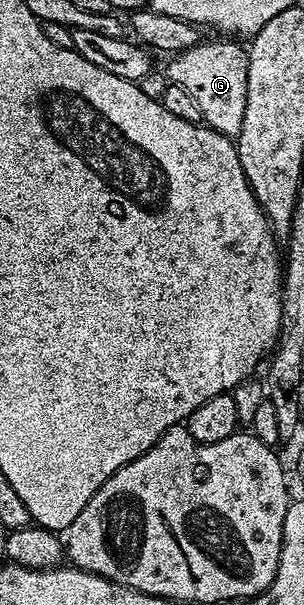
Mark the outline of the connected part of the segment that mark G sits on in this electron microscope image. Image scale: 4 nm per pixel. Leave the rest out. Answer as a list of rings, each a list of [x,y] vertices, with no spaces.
[[[203,41],[176,54],[168,60],[167,79],[185,89],[195,99],[208,128],[235,137],[241,129],[248,95],[248,50],[237,45],[238,42],[232,42]]]

